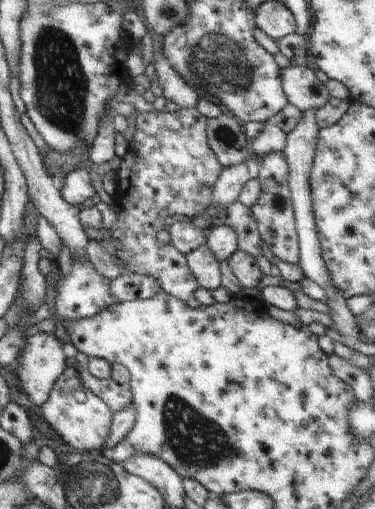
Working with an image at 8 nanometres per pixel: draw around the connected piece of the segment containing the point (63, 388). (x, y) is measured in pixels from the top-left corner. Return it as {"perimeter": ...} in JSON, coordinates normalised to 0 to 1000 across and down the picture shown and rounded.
{"perimeter":[[[181,723],[181,735],[160,743],[160,750],[149,750],[139,782],[128,782],[128,790],[117,790],[112,798],[112,813],[176,872],[219,888],[267,888],[293,857],[293,837],[304,821],[304,809],[288,802],[288,794],[224,754],[213,727],[197,723]]]}

